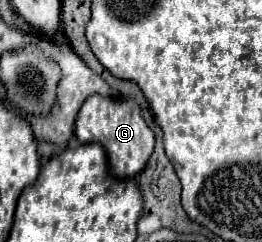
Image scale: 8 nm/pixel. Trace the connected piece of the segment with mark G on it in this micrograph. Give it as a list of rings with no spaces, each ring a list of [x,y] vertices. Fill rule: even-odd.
[[[92,95],[90,99],[86,99],[86,103],[82,105],[82,109],[78,113],[74,135],[78,137],[80,143],[90,143],[90,141],[102,143],[102,147],[106,149],[106,155],[108,155],[110,171],[114,175],[118,175],[120,179],[136,177],[138,171],[142,171],[142,167],[146,165],[146,159],[150,157],[150,153],[154,149],[152,129],[146,125],[138,103],[134,99],[126,99],[126,97]]]

